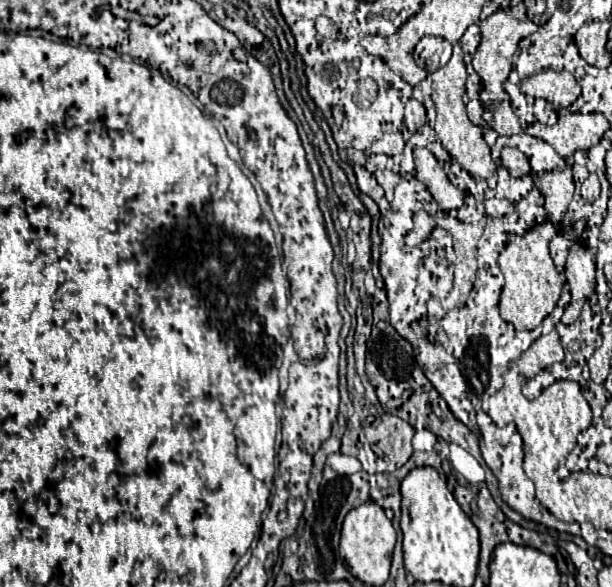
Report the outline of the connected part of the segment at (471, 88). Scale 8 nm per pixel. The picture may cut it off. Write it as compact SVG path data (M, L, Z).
M476 73L469 75L466 81L466 94L464 95L464 99L479 99L481 90L479 76Z

